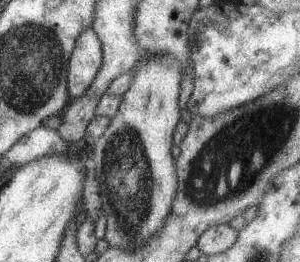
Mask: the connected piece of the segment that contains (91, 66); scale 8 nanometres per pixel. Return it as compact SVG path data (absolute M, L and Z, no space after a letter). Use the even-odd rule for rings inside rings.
M89 27L77 35L68 59L66 86L69 97L83 96L102 60L99 40Z

